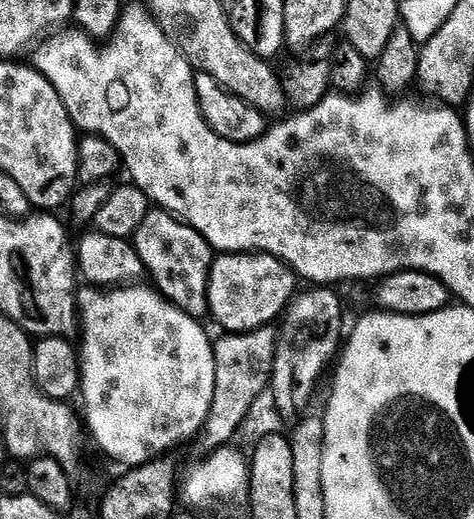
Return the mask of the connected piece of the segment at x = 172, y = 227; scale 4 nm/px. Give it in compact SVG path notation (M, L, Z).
M160 208L150 209L131 241L137 247L148 277L153 277L152 285L157 293L191 317L204 319L209 314L209 271L215 257L209 241L176 214Z

